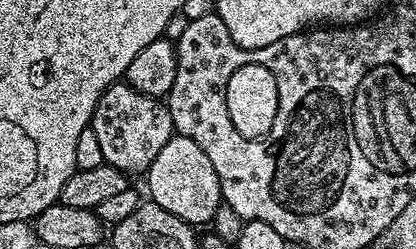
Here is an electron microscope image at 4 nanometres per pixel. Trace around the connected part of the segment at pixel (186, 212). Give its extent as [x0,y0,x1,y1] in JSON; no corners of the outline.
[146,136,222,227]

